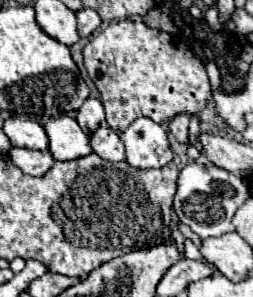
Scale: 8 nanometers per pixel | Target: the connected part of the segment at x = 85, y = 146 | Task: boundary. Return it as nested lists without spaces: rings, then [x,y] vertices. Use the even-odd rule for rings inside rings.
[[[62,115],[46,123],[46,133],[50,137],[50,153],[58,161],[72,161],[92,153],[88,135],[80,129],[76,119]]]

